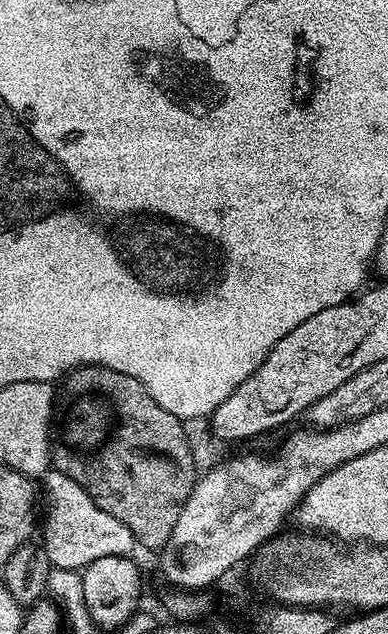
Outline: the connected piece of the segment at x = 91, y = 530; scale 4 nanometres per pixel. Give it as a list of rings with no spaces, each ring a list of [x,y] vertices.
[[[55,468],[47,469],[45,475],[41,477],[40,480],[40,490],[42,493],[42,490],[44,492],[44,504],[46,506],[46,510],[44,512],[44,524],[42,526],[41,523],[41,530],[40,530],[40,536],[42,532],[42,551],[48,554],[49,562],[51,567],[54,568],[60,568],[60,569],[72,569],[74,571],[79,571],[83,568],[85,568],[87,565],[92,563],[92,561],[96,561],[98,558],[104,558],[104,557],[110,557],[110,556],[130,556],[133,555],[134,548],[137,549],[138,543],[135,538],[135,536],[132,534],[131,530],[128,529],[128,526],[125,526],[118,518],[113,518],[112,514],[107,514],[104,512],[104,510],[100,510],[98,506],[94,502],[92,502],[92,498],[88,497],[87,491],[84,490],[82,486],[78,486],[75,481],[72,480],[72,478],[68,478],[66,474],[59,471]]]

